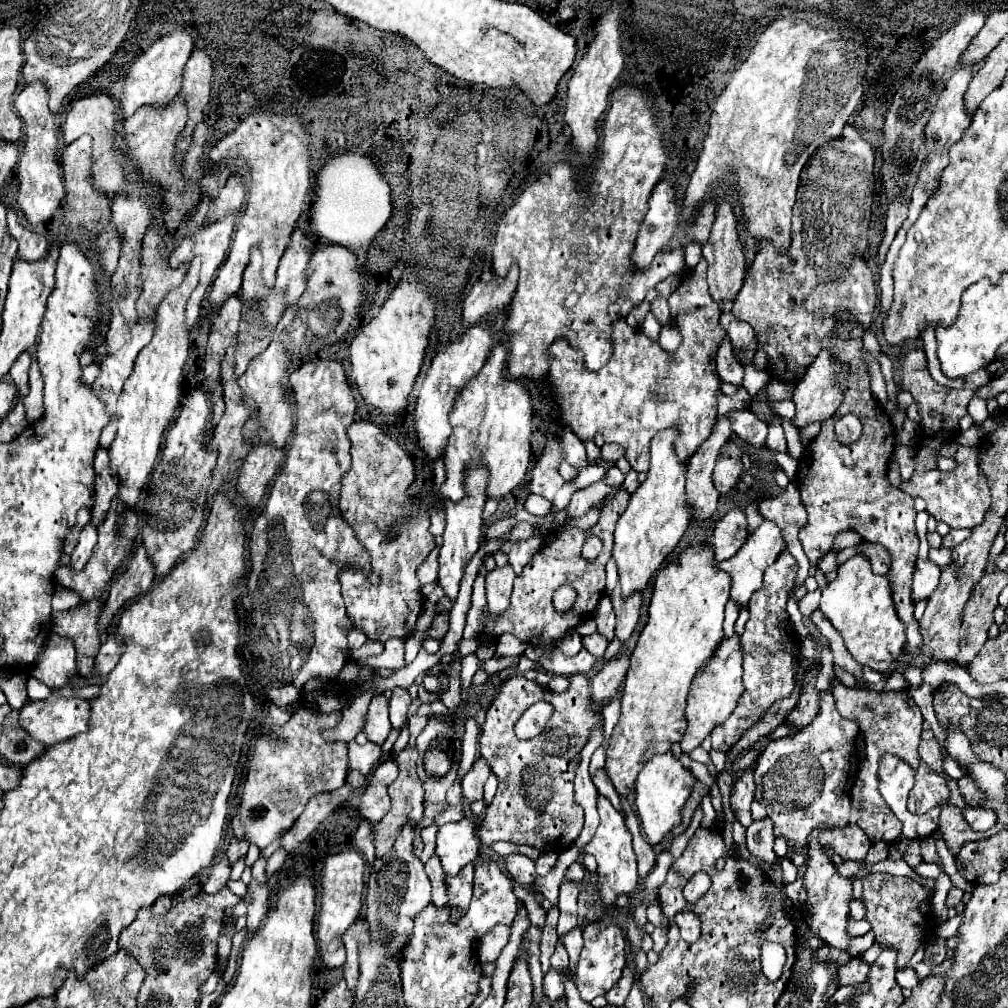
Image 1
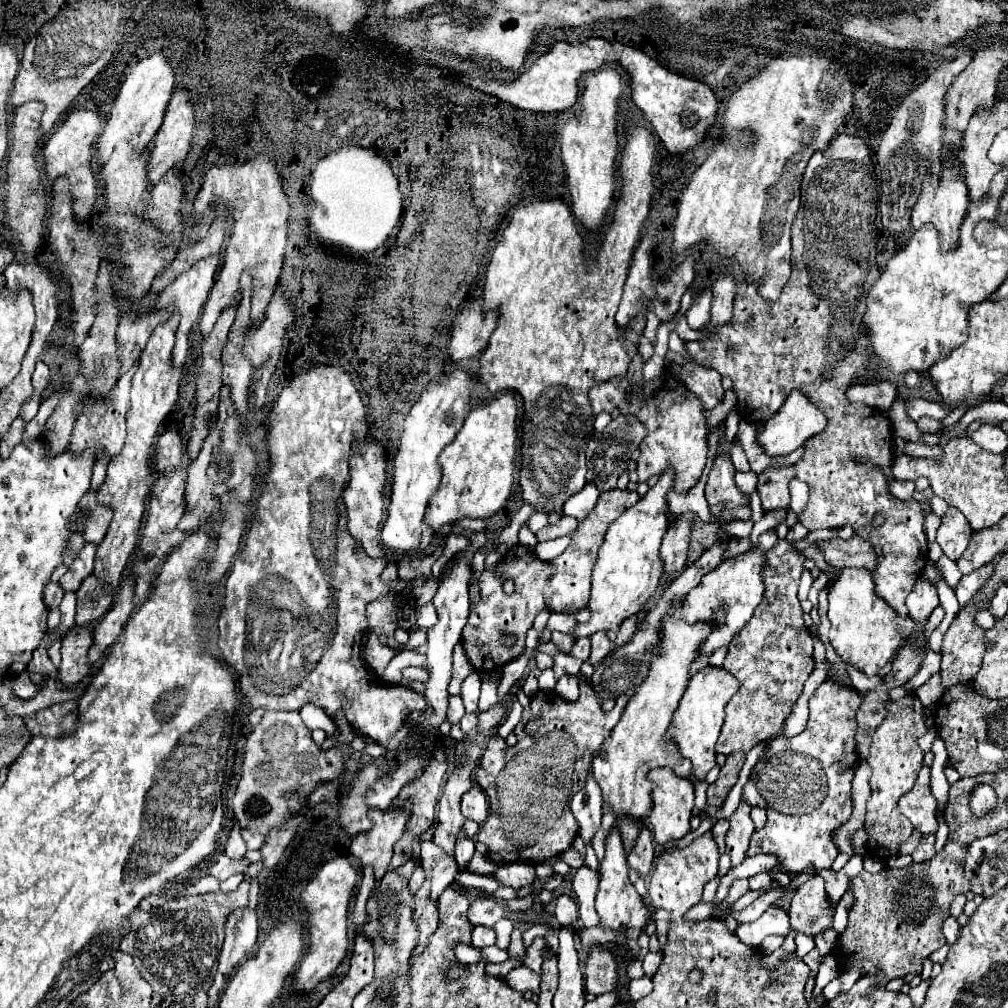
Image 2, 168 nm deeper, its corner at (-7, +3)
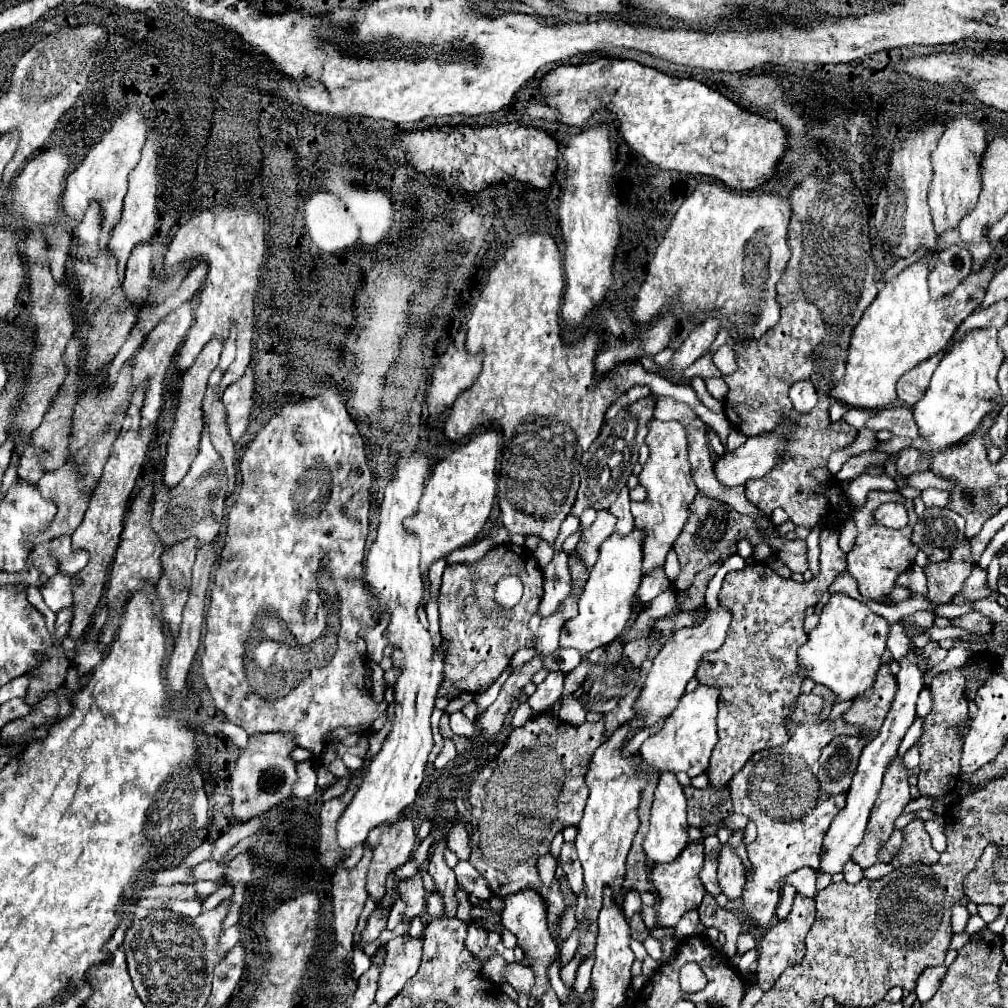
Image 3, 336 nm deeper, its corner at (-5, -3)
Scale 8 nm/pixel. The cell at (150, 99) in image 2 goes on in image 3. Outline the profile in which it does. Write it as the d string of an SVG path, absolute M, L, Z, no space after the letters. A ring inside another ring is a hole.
M131 104L119 116L119 120L113 124L113 128L103 136L103 140L93 148L93 152L89 152L89 156L81 162L81 166L75 172L71 172L69 178L67 178L67 186L65 186L65 192L63 192L63 198L61 198L63 212L69 220L79 224L83 220L85 210L89 208L89 204L97 202L97 206L101 208L101 216L103 216L101 236L99 236L99 246L101 248L107 246L109 234L121 218L123 198L127 194L127 176L139 162L141 148L145 144L145 136L147 136L145 118L143 118L139 106Z

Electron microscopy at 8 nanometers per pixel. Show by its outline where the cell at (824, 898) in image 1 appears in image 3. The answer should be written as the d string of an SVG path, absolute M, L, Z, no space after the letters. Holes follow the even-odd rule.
M797 894L789 918L767 930L767 934L761 940L761 950L759 950L759 958L757 958L757 984L761 986L763 992L767 992L777 982L777 978L781 976L781 972L787 966L801 962L801 958L805 954L805 936L811 930L813 922L815 922L815 900L811 900L803 894Z

